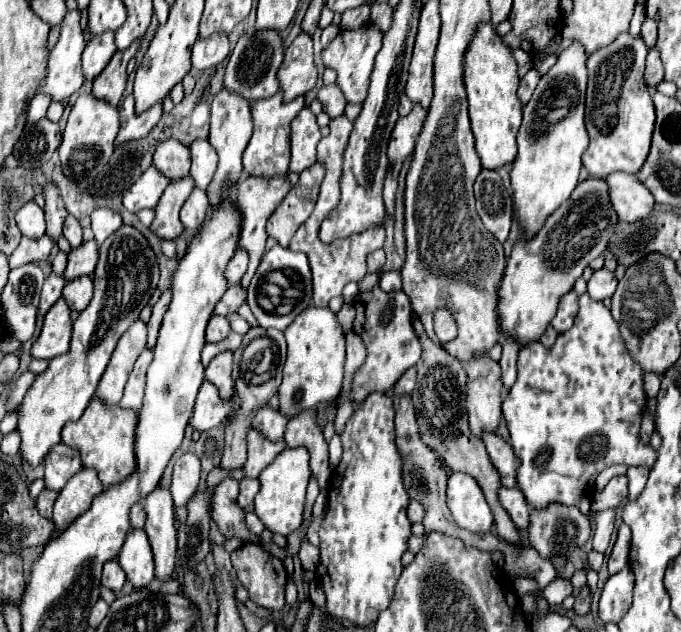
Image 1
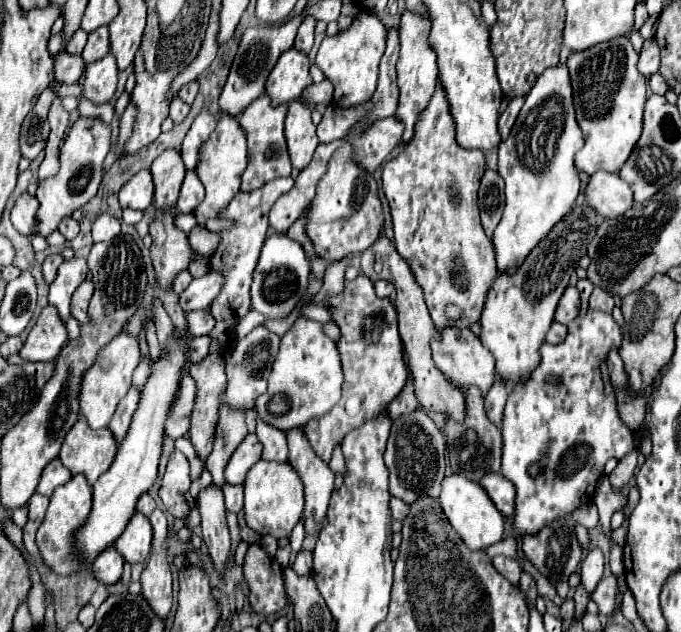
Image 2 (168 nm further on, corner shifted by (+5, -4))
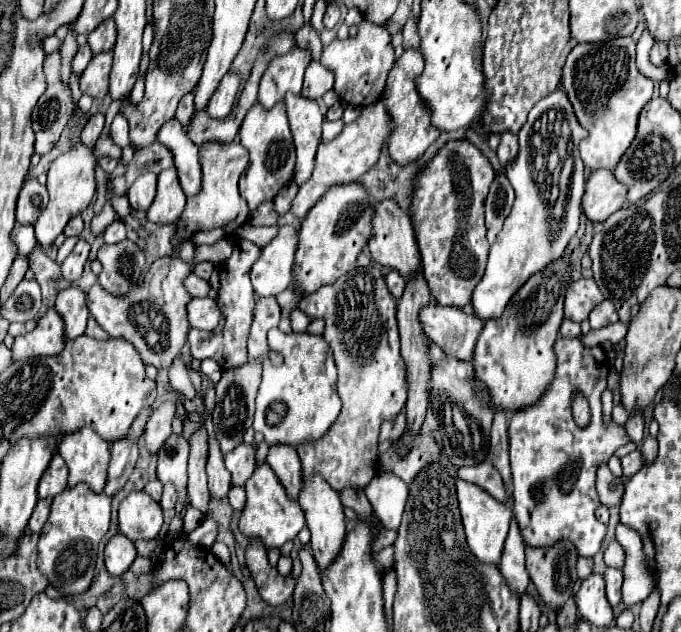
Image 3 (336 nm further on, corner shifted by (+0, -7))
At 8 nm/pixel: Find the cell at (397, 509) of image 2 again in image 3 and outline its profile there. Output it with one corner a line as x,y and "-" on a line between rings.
378,471
364,491
380,525
384,529
398,529
408,499
408,485
402,479
396,479
396,475

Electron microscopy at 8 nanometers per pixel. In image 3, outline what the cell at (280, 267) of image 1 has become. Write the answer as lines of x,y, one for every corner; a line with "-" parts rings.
288,225
280,227
276,239
272,239
266,247
262,247
260,257
252,265
250,277
256,295
268,297
278,295
292,285
292,265
294,253
298,247
296,231

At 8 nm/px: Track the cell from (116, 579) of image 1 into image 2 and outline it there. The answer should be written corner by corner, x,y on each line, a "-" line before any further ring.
107,548
107,552
101,552
99,558
93,562
93,574
105,586
117,584
121,572
123,572
123,558
115,548

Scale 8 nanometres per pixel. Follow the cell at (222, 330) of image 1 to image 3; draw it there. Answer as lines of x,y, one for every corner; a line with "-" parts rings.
196,297
188,303
188,321
196,329
214,331
220,325
220,309
218,303
210,297

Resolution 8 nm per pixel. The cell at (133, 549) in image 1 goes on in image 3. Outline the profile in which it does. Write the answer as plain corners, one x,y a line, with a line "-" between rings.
132,491
118,509
120,533
132,541
154,539
162,527
162,507
144,491

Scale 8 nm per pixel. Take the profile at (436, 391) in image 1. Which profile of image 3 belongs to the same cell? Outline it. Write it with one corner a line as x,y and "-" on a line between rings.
386,197
386,199
378,201
374,205
372,237
368,241
368,247
370,247
374,261
378,261
380,265
400,271
400,275
404,279
414,275
414,271
420,265
420,255
418,255
418,247
416,247
416,233
412,227
412,213
408,209
402,209
394,199

